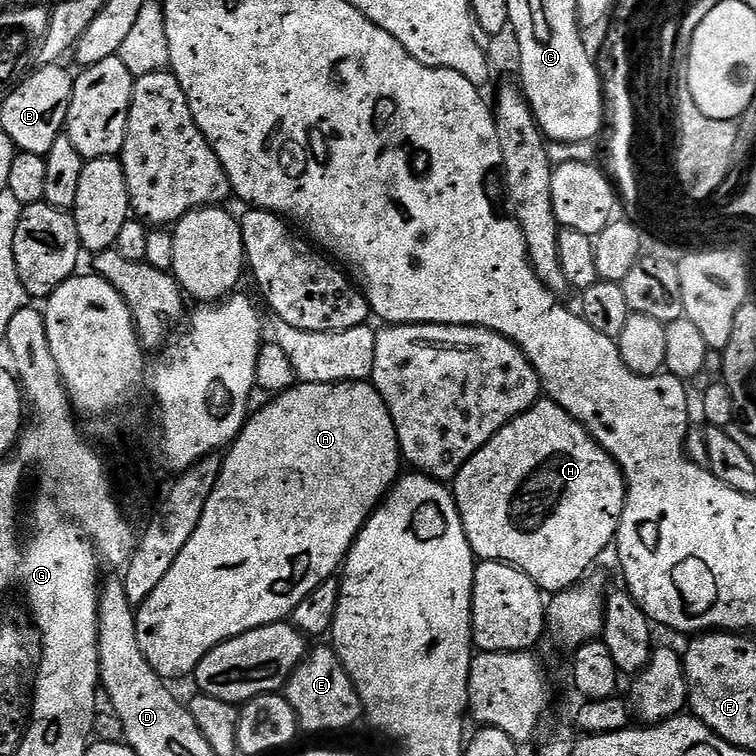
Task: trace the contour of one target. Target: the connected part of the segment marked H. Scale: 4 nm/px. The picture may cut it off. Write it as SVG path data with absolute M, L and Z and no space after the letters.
M547 398L537 400L534 406L530 406L522 414L518 414L518 418L514 418L506 426L502 426L502 430L498 430L498 434L494 434L494 438L490 438L490 442L486 442L486 446L479 448L460 467L456 479L451 481L450 487L458 506L458 514L462 518L462 526L466 530L466 542L470 542L473 557L477 561L493 560L514 566L522 574L526 574L526 578L534 581L540 587L541 592L545 594L555 594L565 592L567 588L575 588L591 573L588 571L591 570L592 563L607 548L609 551L613 547L628 489L624 485L624 475L616 464L615 458L570 413L562 410L562 406L558 406Z

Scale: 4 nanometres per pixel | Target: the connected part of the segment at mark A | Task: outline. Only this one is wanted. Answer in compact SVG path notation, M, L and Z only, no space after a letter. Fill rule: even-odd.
M359 380L358 382L342 382L341 384L301 384L299 382L287 388L282 393L273 395L269 404L264 404L260 409L253 411L248 419L244 422L243 430L237 434L236 441L223 453L223 464L221 472L218 474L217 484L210 494L210 498L206 501L205 510L202 512L201 521L198 522L198 528L191 535L189 542L183 546L182 552L178 554L174 564L167 571L166 576L162 578L162 582L154 587L154 592L150 594L144 602L136 608L136 625L138 626L138 646L142 646L142 654L146 654L146 662L150 662L150 666L162 677L165 681L173 682L179 676L191 677L195 673L196 667L202 662L202 658L206 658L206 654L210 654L212 648L217 648L222 642L226 642L230 638L238 638L238 634L246 634L255 628L262 626L270 626L287 621L291 617L292 611L298 606L298 602L302 602L302 598L306 598L306 594L310 594L310 590L314 590L314 586L322 586L322 582L333 579L341 571L344 557L352 548L353 542L356 540L356 535L362 531L364 524L368 521L368 517L380 507L380 501L387 496L388 491L392 489L398 477L401 475L402 457L400 455L400 443L398 442L398 434L394 430L394 422L390 418L390 410L386 410L386 402L382 402L382 394L378 394L378 390L372 383L367 380Z

